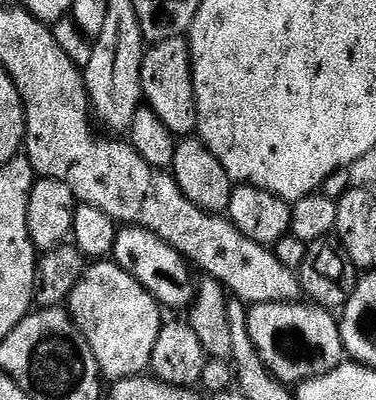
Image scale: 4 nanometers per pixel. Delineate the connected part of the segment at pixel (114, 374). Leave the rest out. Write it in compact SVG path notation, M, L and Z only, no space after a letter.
M97 261L93 268L86 270L73 287L67 298L67 306L73 314L72 322L79 328L82 336L91 345L101 374L106 380L118 381L140 376L150 370L155 347L163 326L163 308L151 292L137 280L130 271L125 271L116 261Z

